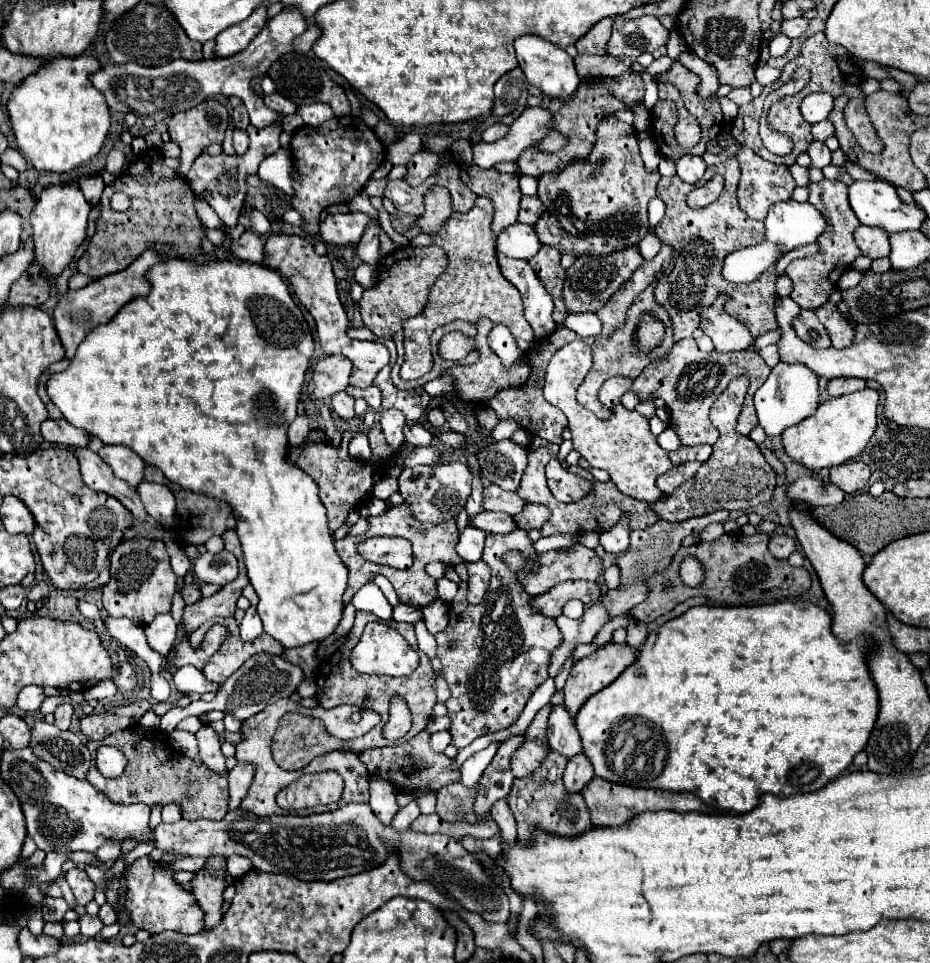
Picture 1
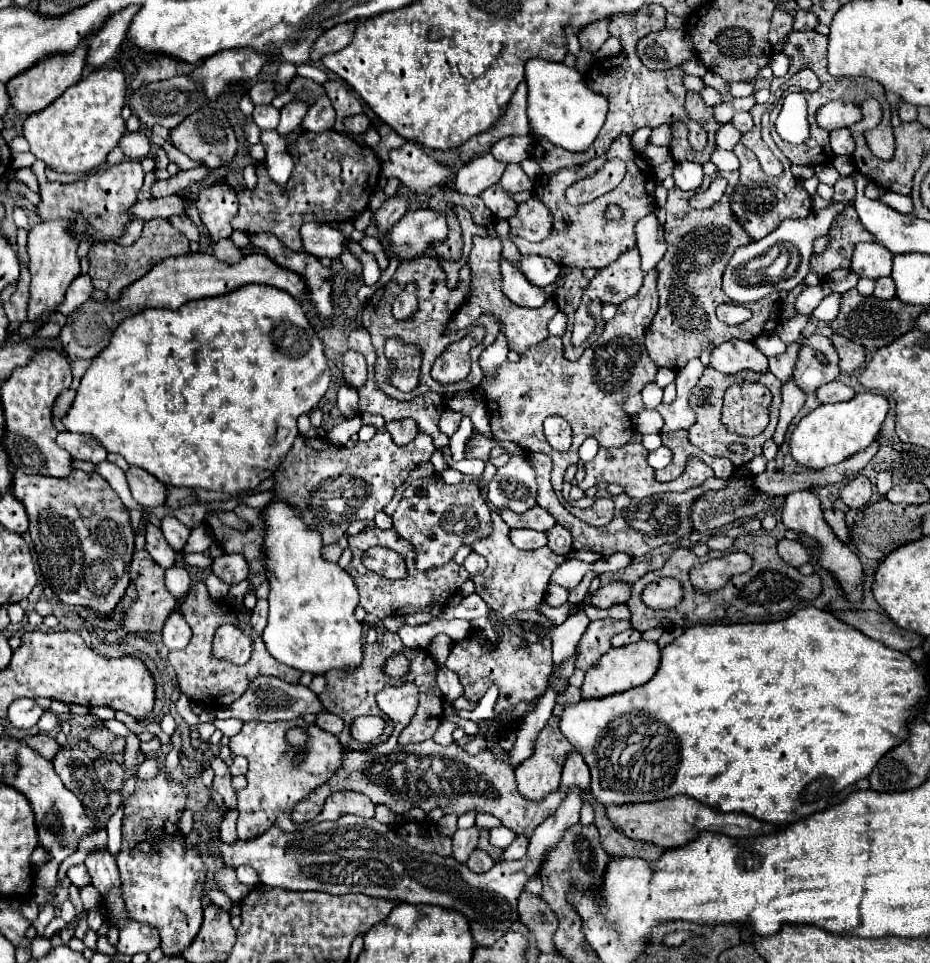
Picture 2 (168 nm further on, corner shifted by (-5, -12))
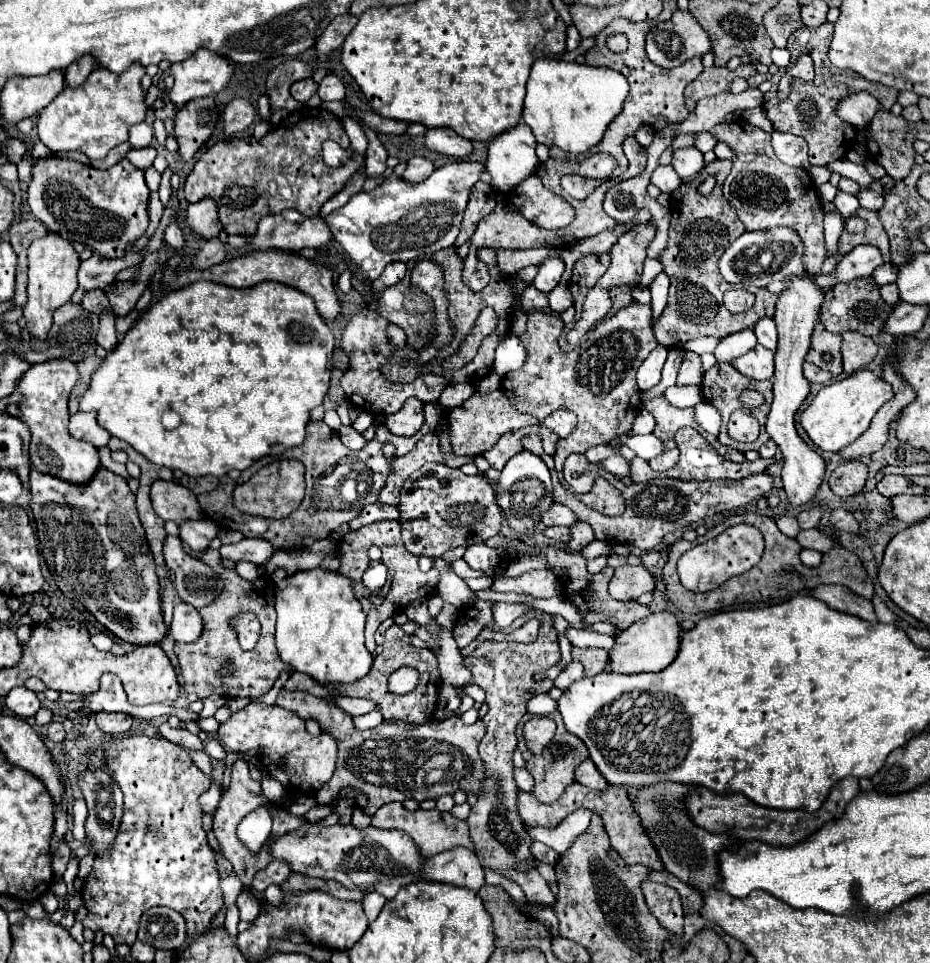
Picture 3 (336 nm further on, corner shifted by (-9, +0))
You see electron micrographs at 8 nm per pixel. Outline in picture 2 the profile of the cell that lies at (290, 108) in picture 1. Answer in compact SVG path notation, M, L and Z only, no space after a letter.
M256 105L252 119L260 129L276 129L280 123L280 111L274 105Z

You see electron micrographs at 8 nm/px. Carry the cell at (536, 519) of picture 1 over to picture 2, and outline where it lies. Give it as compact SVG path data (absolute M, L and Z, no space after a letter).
M556 525L548 531L548 547L556 555L568 555L572 551L572 533L568 533L562 525Z

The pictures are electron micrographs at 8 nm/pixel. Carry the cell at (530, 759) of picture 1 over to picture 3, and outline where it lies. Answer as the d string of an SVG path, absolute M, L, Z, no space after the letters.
M554 711L554 713L550 713L548 717L554 719L556 725L558 725L556 735L554 735L554 739L550 741L550 745L548 745L540 755L530 753L528 747L522 749L522 755L524 755L524 761L526 761L526 769L528 769L528 771L532 773L532 777L534 777L534 791L532 791L532 793L534 793L536 799L542 801L542 803L552 803L552 801L556 801L556 799L564 793L564 789L574 781L574 769L576 769L576 765L580 765L580 761L588 759L588 749L586 749L584 741L580 741L580 737L576 737L576 735L572 735L572 733L568 733L568 731L564 729L564 723L562 723L560 713Z

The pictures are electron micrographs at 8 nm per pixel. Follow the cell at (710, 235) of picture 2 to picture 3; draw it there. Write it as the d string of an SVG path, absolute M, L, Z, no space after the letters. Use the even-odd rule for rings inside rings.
M716 159L703 169L700 178L682 183L670 193L672 221L668 229L668 245L658 257L658 261L664 265L664 273L670 277L670 293L668 305L654 325L654 335L664 347L676 347L676 343L686 343L696 337L726 337L758 323L764 317L774 317L778 295L770 293L768 289L758 289L754 307L740 315L730 313L722 303L722 295L734 287L720 277L718 261L724 249L730 247L730 243L734 243L746 231L722 195L722 185L730 169L732 161ZM710 174L716 175L716 187L708 197L702 197L696 189L700 181Z

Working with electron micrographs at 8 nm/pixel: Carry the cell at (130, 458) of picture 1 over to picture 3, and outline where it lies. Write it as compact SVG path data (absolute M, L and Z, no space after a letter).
M154 481L154 485L150 487L150 497L156 515L164 521L174 521L176 525L180 525L184 519L202 517L196 495L188 487L174 481Z

